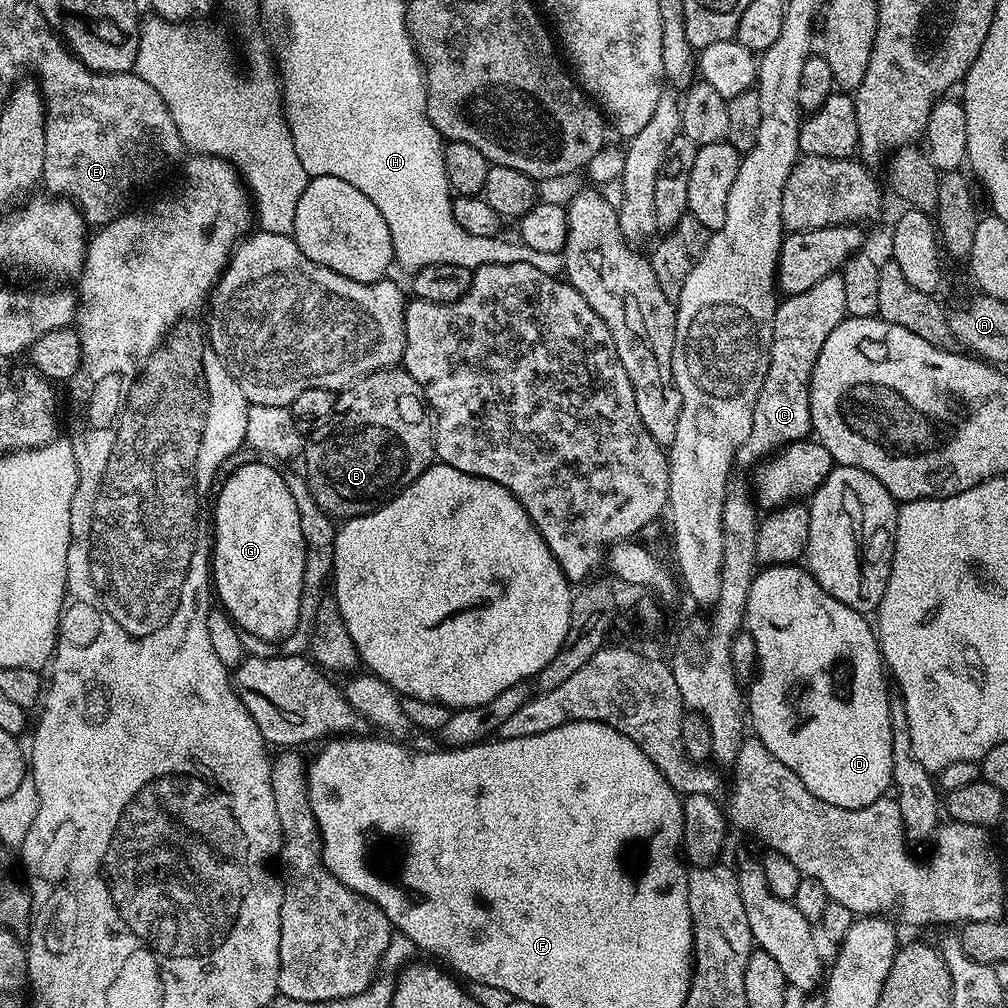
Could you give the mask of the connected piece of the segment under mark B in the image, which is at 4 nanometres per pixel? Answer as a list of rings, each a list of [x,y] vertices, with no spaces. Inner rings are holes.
[[[403,367],[371,372],[343,389],[336,397],[332,419],[313,428],[302,448],[303,471],[318,506],[332,518],[365,516],[380,508],[417,480],[434,463],[434,420],[422,386]]]

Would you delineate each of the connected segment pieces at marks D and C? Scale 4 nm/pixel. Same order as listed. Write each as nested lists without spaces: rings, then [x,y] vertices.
[[[769,564],[761,567],[757,571],[756,577],[752,579],[750,586],[750,594],[748,601],[744,607],[744,618],[746,621],[746,630],[753,636],[754,646],[757,647],[757,660],[754,679],[751,681],[750,687],[746,692],[746,712],[750,717],[750,728],[754,731],[755,739],[761,740],[766,746],[766,750],[774,758],[778,758],[778,762],[782,762],[782,766],[790,766],[790,770],[794,770],[794,774],[798,774],[798,778],[802,778],[802,782],[806,786],[806,790],[810,790],[810,794],[814,794],[814,798],[818,798],[822,802],[830,802],[830,806],[842,806],[843,808],[861,808],[862,806],[870,806],[874,802],[885,799],[886,793],[892,788],[892,731],[890,730],[890,710],[888,709],[888,689],[889,681],[884,681],[886,677],[886,665],[883,656],[880,655],[880,641],[876,639],[873,625],[870,623],[869,617],[862,612],[856,612],[850,606],[846,606],[842,602],[838,602],[838,598],[834,598],[830,594],[826,594],[826,590],[822,590],[822,586],[818,586],[818,582],[808,573],[807,567],[795,564]]]
[[[839,274],[822,278],[818,286],[810,286],[810,290],[777,303],[772,323],[770,362],[762,390],[754,402],[754,422],[750,422],[750,434],[736,455],[737,469],[751,469],[784,445],[803,440],[812,432],[808,383],[826,338],[834,334],[834,326],[846,319],[845,306],[844,283]]]

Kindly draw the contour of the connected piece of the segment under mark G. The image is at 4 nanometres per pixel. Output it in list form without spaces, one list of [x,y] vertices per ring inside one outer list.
[[[260,462],[264,464],[244,464],[241,468],[236,468],[232,472],[232,476],[228,476],[224,480],[224,485],[219,485],[218,491],[214,496],[214,543],[210,548],[210,576],[214,581],[214,592],[220,595],[223,611],[227,612],[236,623],[241,633],[247,634],[249,637],[257,636],[260,640],[274,640],[274,642],[284,641],[288,635],[294,632],[298,626],[299,599],[302,598],[303,588],[303,566],[306,562],[306,550],[304,549],[304,540],[302,536],[301,523],[299,521],[297,503],[290,494],[290,489],[284,481],[285,473],[279,471],[276,467],[268,462]]]

